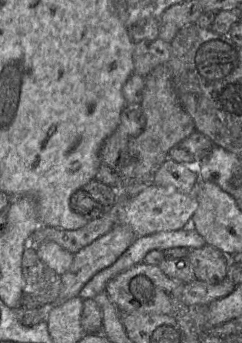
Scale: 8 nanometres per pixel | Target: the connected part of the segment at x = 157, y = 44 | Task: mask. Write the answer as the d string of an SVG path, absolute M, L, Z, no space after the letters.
M159 37L135 43L133 52L133 73L147 76L156 66L167 63L171 56L171 43Z

